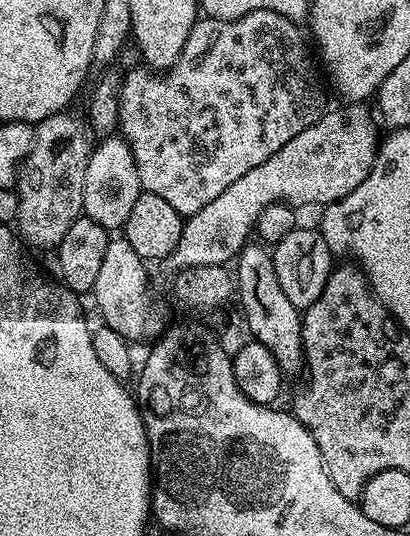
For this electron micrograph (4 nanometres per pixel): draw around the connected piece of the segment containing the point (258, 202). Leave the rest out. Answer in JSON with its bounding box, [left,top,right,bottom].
[165,106,381,273]

